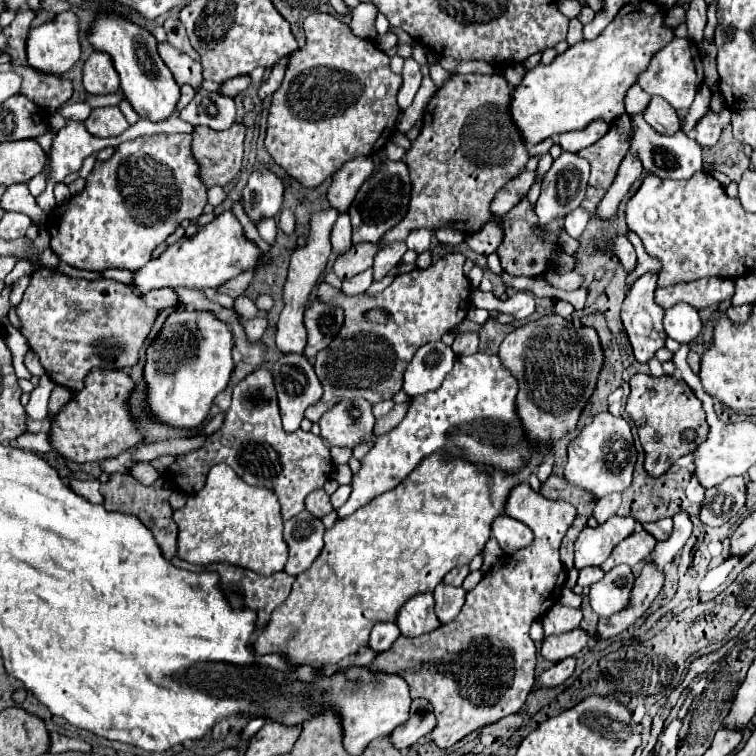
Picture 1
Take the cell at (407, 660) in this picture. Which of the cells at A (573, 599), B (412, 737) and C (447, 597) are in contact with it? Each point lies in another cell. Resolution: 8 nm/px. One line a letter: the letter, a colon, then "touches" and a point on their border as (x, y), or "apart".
A: touches (560, 595)
B: touches (433, 713)
C: touches (458, 613)

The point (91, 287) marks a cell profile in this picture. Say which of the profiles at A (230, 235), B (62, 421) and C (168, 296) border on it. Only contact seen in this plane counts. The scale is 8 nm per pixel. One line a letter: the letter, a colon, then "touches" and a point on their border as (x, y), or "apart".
A: touches (134, 291)
B: touches (101, 369)
C: touches (149, 305)

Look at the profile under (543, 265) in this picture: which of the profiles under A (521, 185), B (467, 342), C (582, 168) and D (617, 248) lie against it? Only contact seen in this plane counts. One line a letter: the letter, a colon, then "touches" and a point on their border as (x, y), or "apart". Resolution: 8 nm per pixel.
A: touches (510, 209)
B: apart
C: touches (539, 220)
D: apart

